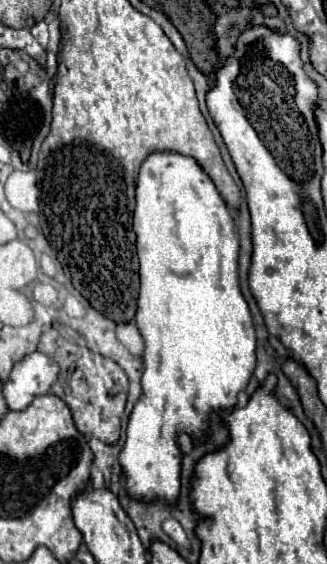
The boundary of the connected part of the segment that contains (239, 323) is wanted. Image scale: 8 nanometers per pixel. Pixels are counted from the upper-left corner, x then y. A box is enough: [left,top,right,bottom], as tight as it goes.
[119,152,257,506]

